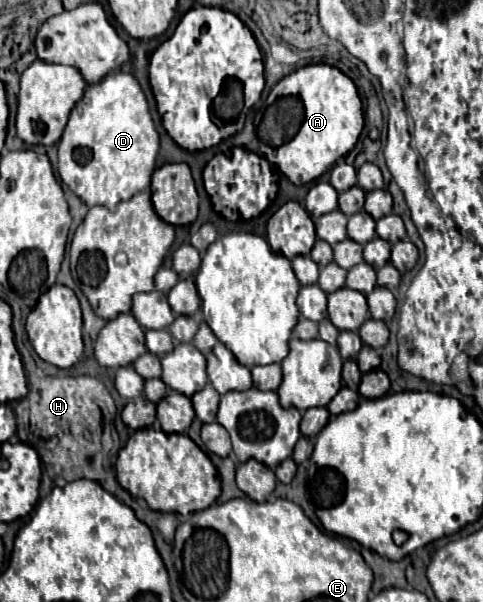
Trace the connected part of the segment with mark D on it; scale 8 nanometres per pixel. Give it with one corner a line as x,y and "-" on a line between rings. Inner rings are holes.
109,73
95,85
85,89
81,101
73,107
69,123
59,141
59,177
61,181
79,195
89,207
107,205
113,209
119,201
133,197
139,191
145,191
151,183
155,171
155,159
159,153
159,133
153,125
147,99
141,91
141,85
131,73

